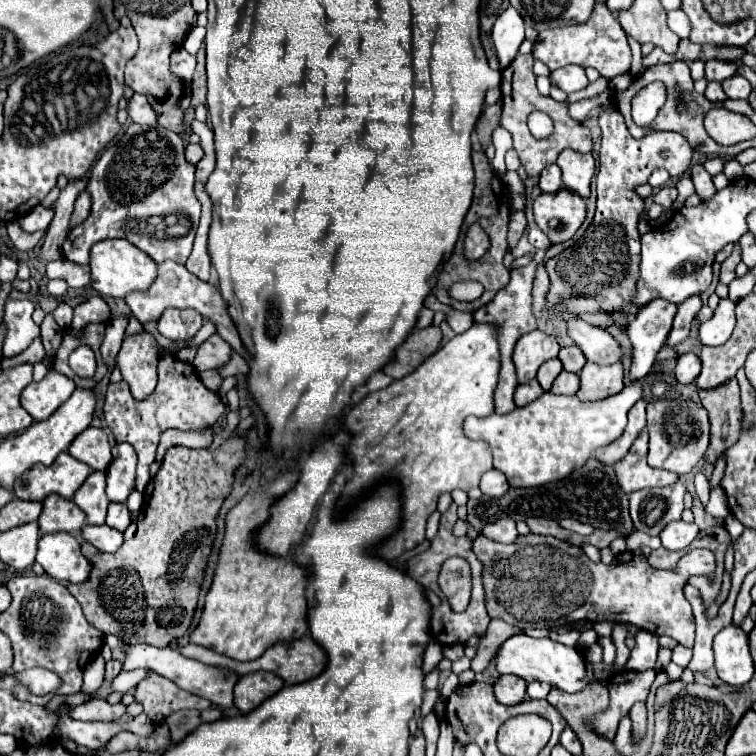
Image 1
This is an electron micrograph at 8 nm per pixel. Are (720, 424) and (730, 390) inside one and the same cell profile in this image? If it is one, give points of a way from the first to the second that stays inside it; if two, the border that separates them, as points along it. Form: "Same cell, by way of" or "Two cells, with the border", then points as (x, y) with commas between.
Same cell, by way of (724, 407)

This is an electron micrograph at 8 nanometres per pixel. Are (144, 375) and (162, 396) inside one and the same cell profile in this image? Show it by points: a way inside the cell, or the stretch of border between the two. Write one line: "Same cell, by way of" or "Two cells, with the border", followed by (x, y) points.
Two cells, with the border (123, 379), (128, 383), (130, 392), (136, 400), (145, 400), (154, 392), (157, 386), (159, 357)

